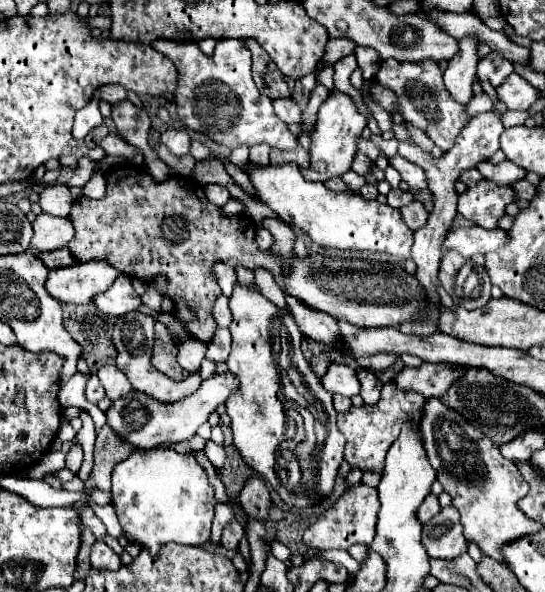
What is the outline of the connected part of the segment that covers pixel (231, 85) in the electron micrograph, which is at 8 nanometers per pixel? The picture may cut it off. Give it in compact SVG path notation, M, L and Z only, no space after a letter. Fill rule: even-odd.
M226 38L216 42L214 56L208 58L194 42L156 40L152 44L158 52L168 56L178 66L178 90L174 102L178 106L180 120L194 132L208 134L214 142L234 150L238 146L268 144L278 150L296 150L298 136L288 130L272 108L272 100L258 92L250 76L252 52L242 38Z

